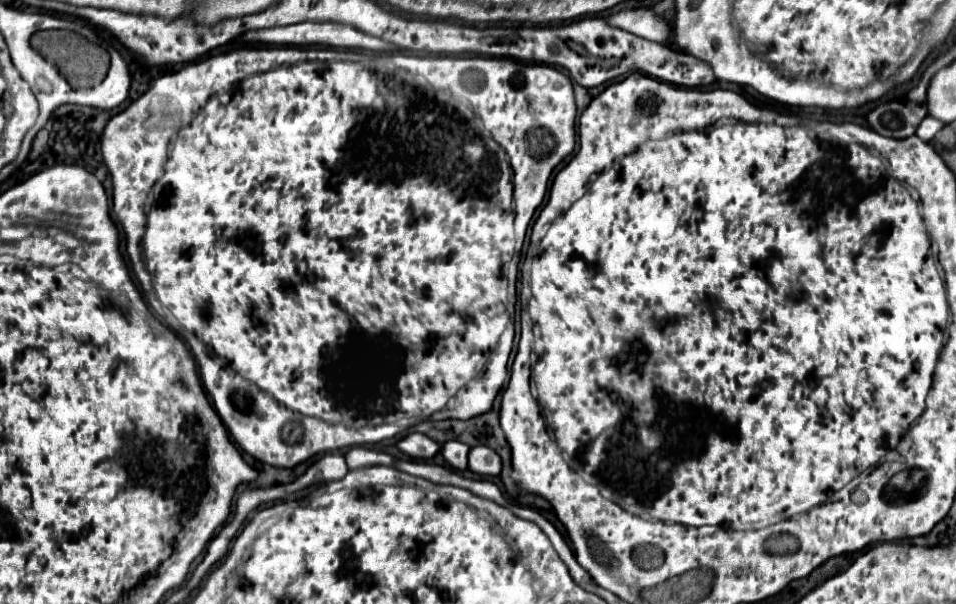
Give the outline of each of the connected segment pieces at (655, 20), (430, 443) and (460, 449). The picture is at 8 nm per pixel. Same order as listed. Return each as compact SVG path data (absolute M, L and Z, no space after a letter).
M647 7L621 11L617 15L611 15L607 21L613 27L625 29L625 31L635 33L635 35L649 39L649 41L665 43L665 39L669 37L669 25Z
M421 433L407 435L405 439L399 441L397 447L413 459L431 459L441 449L441 445L437 441L429 439L427 435L421 435Z
M447 441L445 445L443 445L443 457L445 457L445 461L453 467L453 469L459 469L459 471L463 471L463 469L467 469L467 455L469 455L469 445L465 445L465 443L461 443L461 441Z

